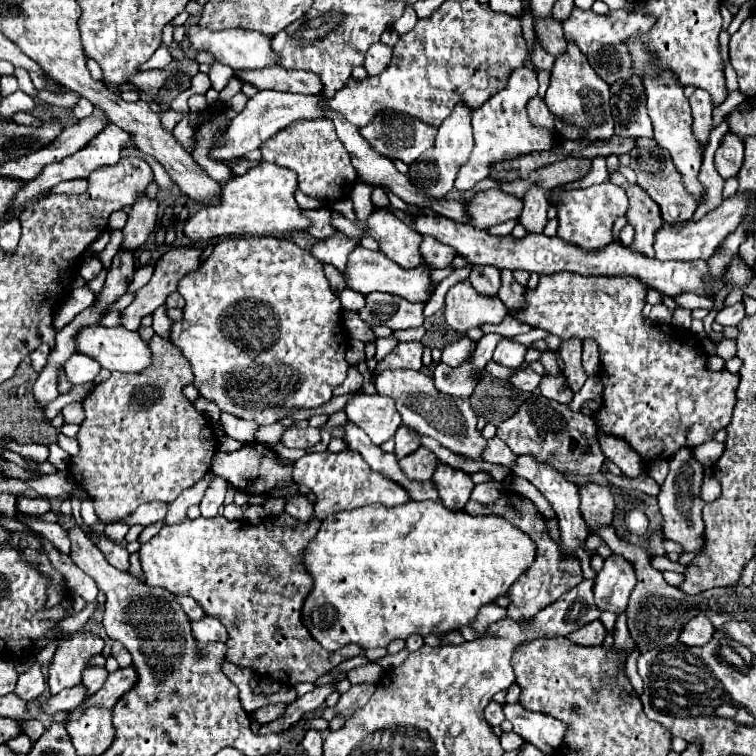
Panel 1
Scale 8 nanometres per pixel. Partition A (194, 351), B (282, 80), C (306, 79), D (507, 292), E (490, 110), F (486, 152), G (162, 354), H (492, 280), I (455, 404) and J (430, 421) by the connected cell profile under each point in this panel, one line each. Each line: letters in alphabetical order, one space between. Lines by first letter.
A
B C
D
E F
G
H
I J

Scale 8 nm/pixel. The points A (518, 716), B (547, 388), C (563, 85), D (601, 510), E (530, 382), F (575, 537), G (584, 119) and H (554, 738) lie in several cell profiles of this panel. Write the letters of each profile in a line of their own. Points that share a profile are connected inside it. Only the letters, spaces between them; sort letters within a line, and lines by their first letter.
A H
B
C G
D
E
F

